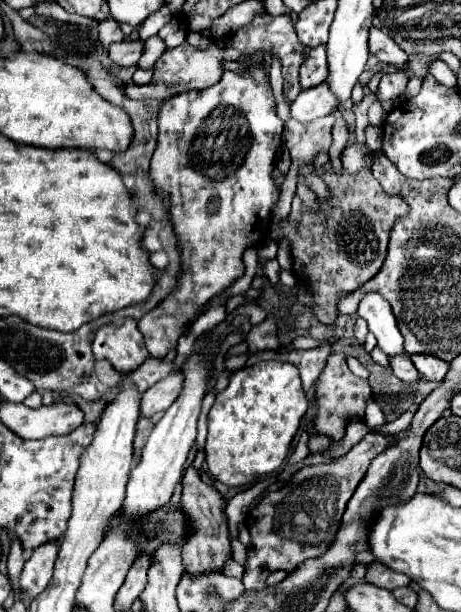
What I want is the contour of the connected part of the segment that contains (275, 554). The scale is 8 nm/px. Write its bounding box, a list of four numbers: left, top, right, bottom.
[241,432,387,590]

